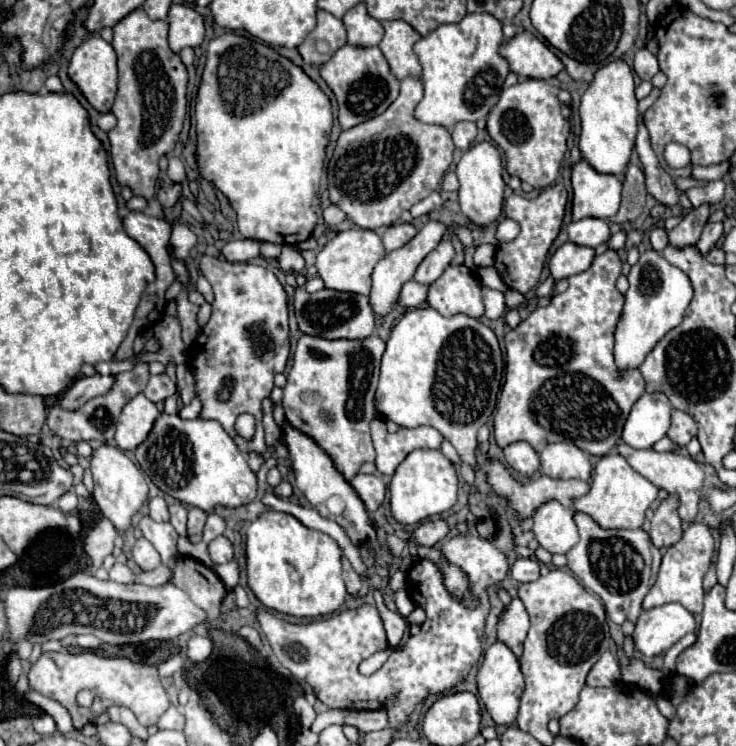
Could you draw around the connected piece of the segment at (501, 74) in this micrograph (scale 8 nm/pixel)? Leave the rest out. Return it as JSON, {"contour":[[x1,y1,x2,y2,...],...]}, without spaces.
{"contour":[[468,14,458,24,442,24,432,34,424,36,416,46,414,52,420,58,422,64,422,84,424,84,424,98,414,110,414,118,424,124,436,124,446,130,452,130,458,122,478,122,488,116,492,106,498,102,498,96,502,92,504,80,510,72,506,60,498,56,498,48,504,44,502,36,502,24,494,20,490,14]]}

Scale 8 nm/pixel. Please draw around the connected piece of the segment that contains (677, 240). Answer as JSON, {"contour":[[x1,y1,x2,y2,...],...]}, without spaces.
{"contour":[[702,204,698,208,692,208,684,216,684,220,668,232,668,244,674,248,694,246,698,242,698,236,702,234,702,228,706,226,708,216,710,216,710,204]]}

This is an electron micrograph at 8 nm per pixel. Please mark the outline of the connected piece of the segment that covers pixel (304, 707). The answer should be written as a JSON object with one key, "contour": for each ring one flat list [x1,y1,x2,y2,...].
{"contour":[[299,696,294,700,293,708,300,718,302,728,309,729,316,718,313,707,306,701,304,696]]}

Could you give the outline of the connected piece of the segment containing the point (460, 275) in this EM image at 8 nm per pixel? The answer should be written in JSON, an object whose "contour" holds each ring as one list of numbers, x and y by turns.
{"contour":[[448,266,442,276,430,284,428,304,442,316,468,314,480,318,484,314,482,286,466,266]]}

